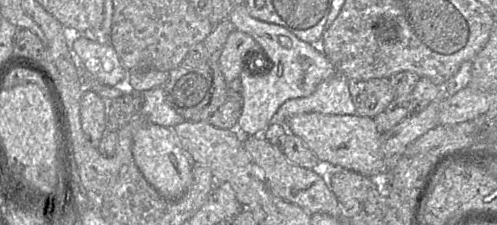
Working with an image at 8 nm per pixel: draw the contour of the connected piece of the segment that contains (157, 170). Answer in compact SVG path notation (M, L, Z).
M147 122L134 135L132 154L146 181L164 198L177 200L191 185L195 161L183 148L174 129Z

